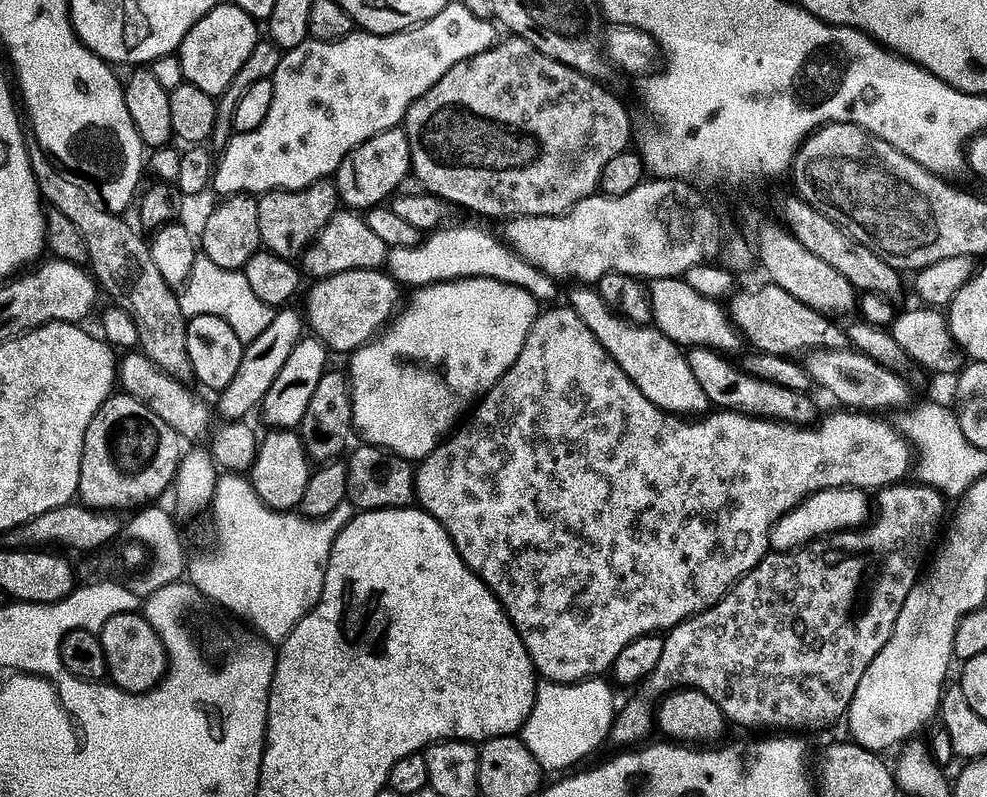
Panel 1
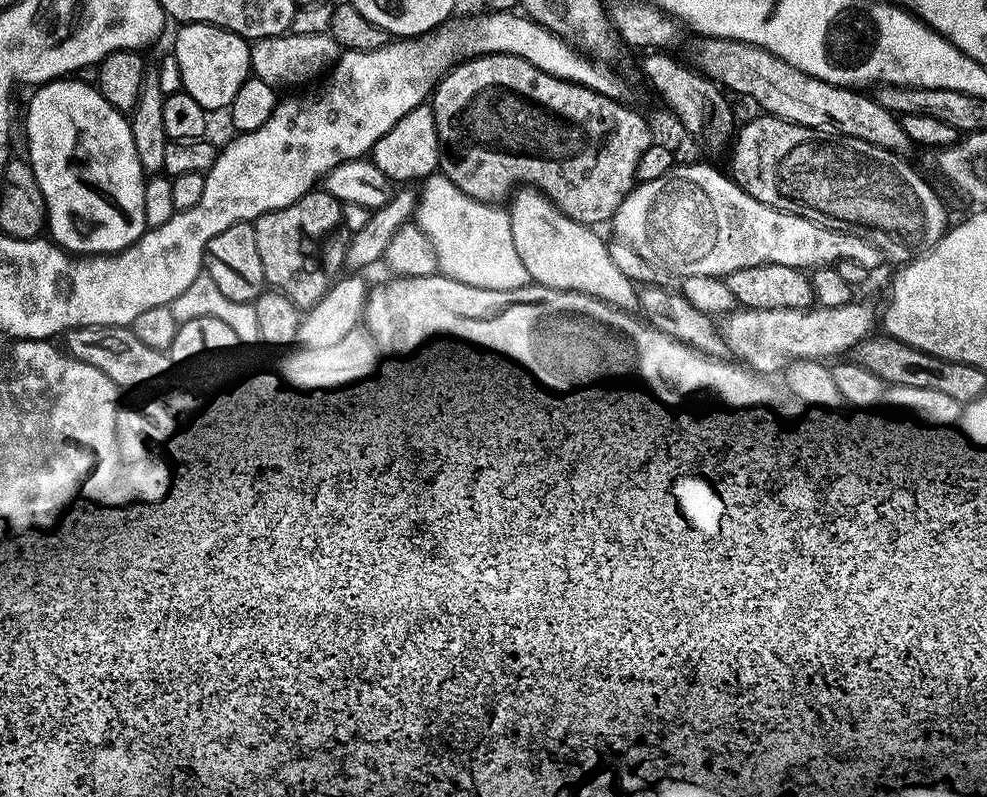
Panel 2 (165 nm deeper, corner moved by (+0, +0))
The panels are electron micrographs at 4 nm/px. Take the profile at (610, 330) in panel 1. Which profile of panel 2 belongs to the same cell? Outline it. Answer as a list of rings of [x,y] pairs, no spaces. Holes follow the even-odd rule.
[[[531,186],[517,191],[511,204],[510,215],[514,230],[514,241],[518,246],[518,253],[522,256],[522,263],[529,271],[531,283],[541,284],[554,290],[581,292],[587,296],[604,300],[607,304],[612,304],[616,308],[621,308],[623,312],[635,313],[639,309],[637,285],[633,284],[630,278],[626,278],[626,274],[622,274],[622,270],[618,270],[618,265],[612,257],[612,249],[607,243],[604,245],[603,238],[596,233],[599,231],[593,230],[587,224],[579,224],[571,220],[556,203],[549,200],[543,192],[538,192]]]

